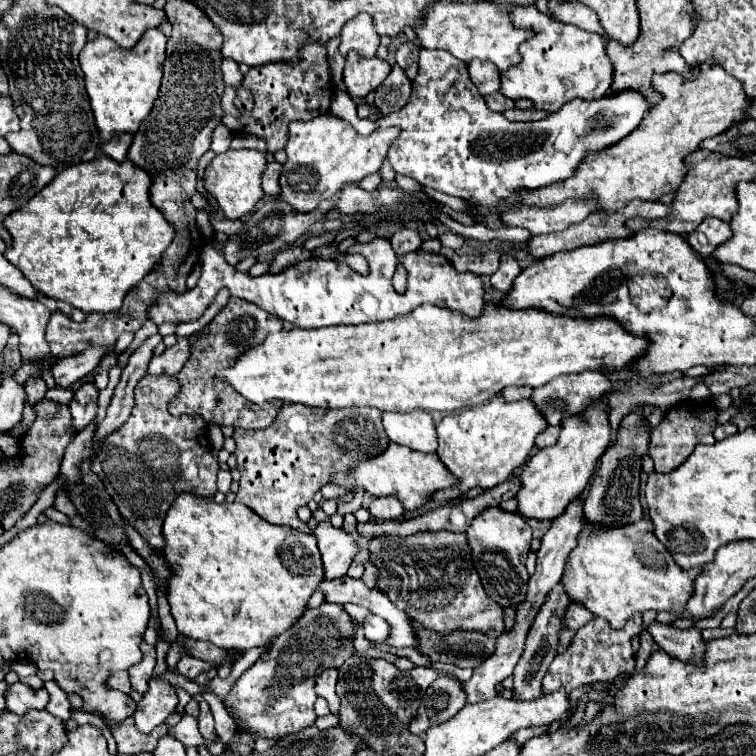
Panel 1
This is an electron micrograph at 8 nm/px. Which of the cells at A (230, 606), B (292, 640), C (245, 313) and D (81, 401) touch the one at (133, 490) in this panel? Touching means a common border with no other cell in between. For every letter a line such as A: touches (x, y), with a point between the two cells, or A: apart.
A: touches (169, 508)
B: apart
C: touches (183, 413)
D: apart

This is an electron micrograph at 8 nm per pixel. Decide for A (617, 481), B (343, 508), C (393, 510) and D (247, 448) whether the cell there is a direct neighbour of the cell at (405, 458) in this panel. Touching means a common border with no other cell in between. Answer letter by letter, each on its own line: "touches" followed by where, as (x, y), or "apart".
A: apart
B: touches (357, 489)
C: touches (396, 497)
D: touches (357, 462)

